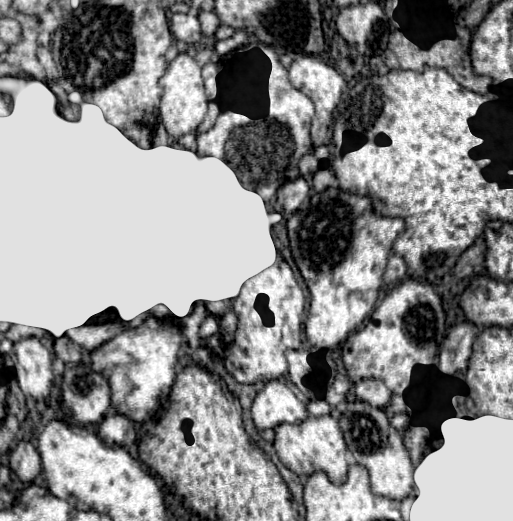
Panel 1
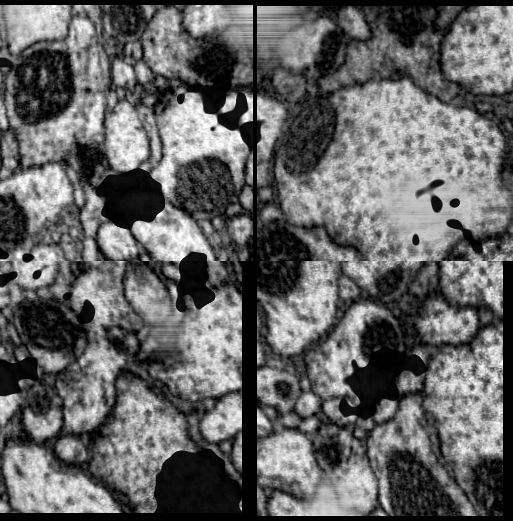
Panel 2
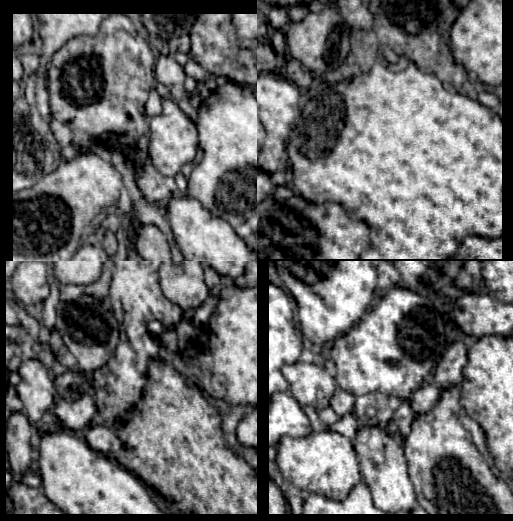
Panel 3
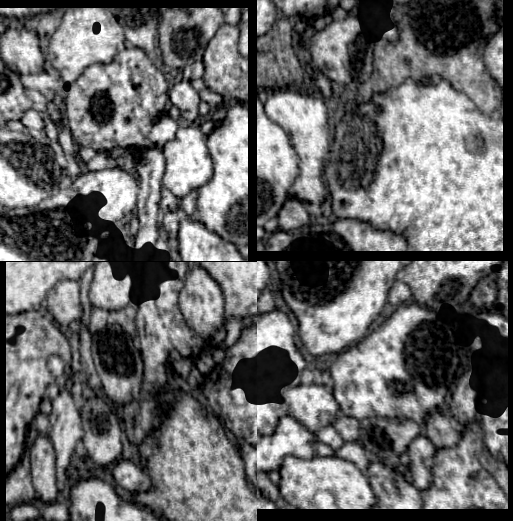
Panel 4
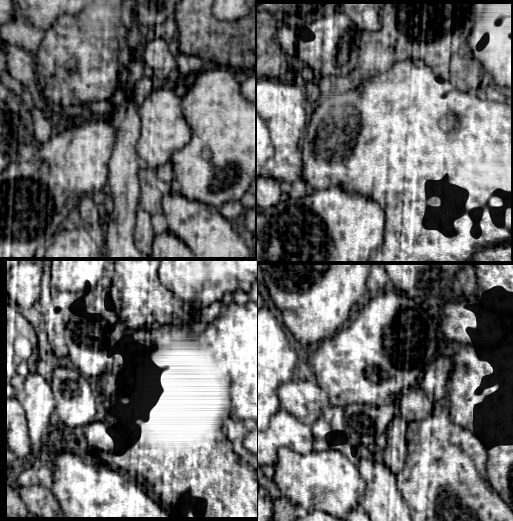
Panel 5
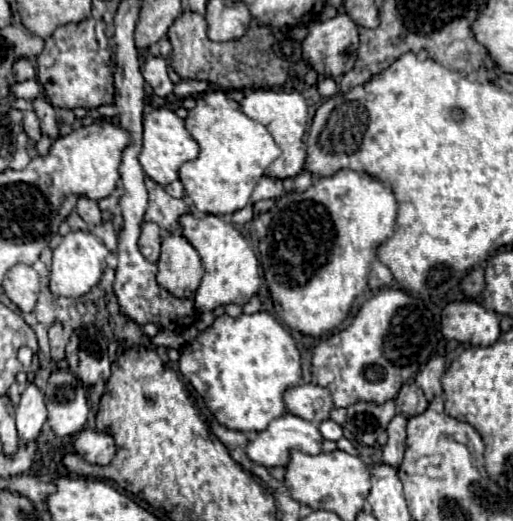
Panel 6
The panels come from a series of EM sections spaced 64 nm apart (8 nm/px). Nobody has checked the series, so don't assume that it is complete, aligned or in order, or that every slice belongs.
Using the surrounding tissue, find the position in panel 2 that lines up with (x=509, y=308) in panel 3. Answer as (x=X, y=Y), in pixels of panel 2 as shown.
(x=466, y=312)

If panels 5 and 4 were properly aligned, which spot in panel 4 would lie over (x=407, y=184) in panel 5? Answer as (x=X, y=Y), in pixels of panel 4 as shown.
(x=434, y=207)

